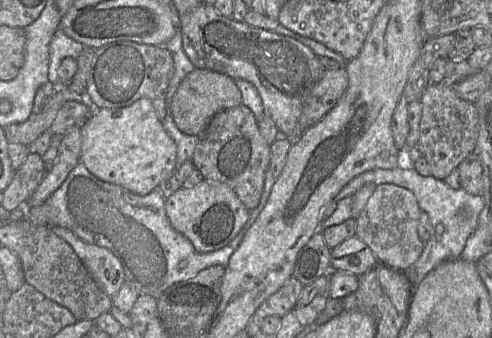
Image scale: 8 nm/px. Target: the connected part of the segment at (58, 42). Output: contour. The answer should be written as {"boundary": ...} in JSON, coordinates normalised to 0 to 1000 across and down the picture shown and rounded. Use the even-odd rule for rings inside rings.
{"boundary":[[[120,83],[110,95],[100,130],[100,183],[98,183],[98,243],[114,260],[130,257],[118,228],[118,198],[124,180],[134,169],[154,175],[171,145],[193,145],[173,139],[165,127],[140,112]]]}

